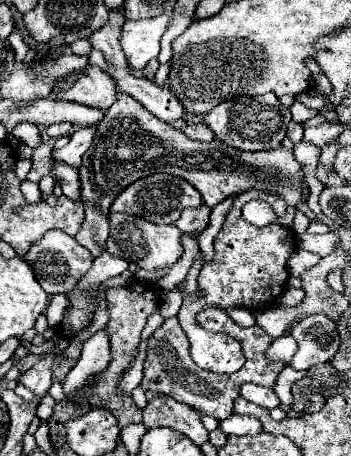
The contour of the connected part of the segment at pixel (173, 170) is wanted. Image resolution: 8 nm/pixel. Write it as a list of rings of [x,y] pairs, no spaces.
[[[118,91],[116,103],[106,111],[102,123],[96,125],[94,145],[84,153],[80,167],[82,181],[82,201],[94,201],[100,205],[104,215],[110,211],[110,203],[134,181],[152,175],[168,173],[184,177],[192,187],[202,195],[202,201],[208,207],[224,201],[228,195],[242,193],[248,189],[264,189],[278,193],[286,199],[286,205],[296,205],[300,199],[306,199],[304,191],[304,173],[302,165],[294,159],[292,149],[278,147],[272,151],[250,153],[224,145],[214,139],[212,143],[190,141],[182,131],[172,125],[152,117],[134,97]]]

